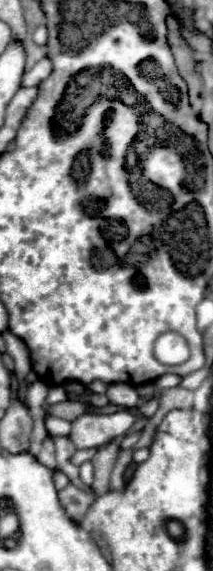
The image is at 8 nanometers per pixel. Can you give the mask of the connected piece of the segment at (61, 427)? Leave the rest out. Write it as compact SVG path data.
M46 415L46 427L50 429L52 437L56 435L70 435L70 423L68 421L62 421L58 417L52 417L52 415Z

